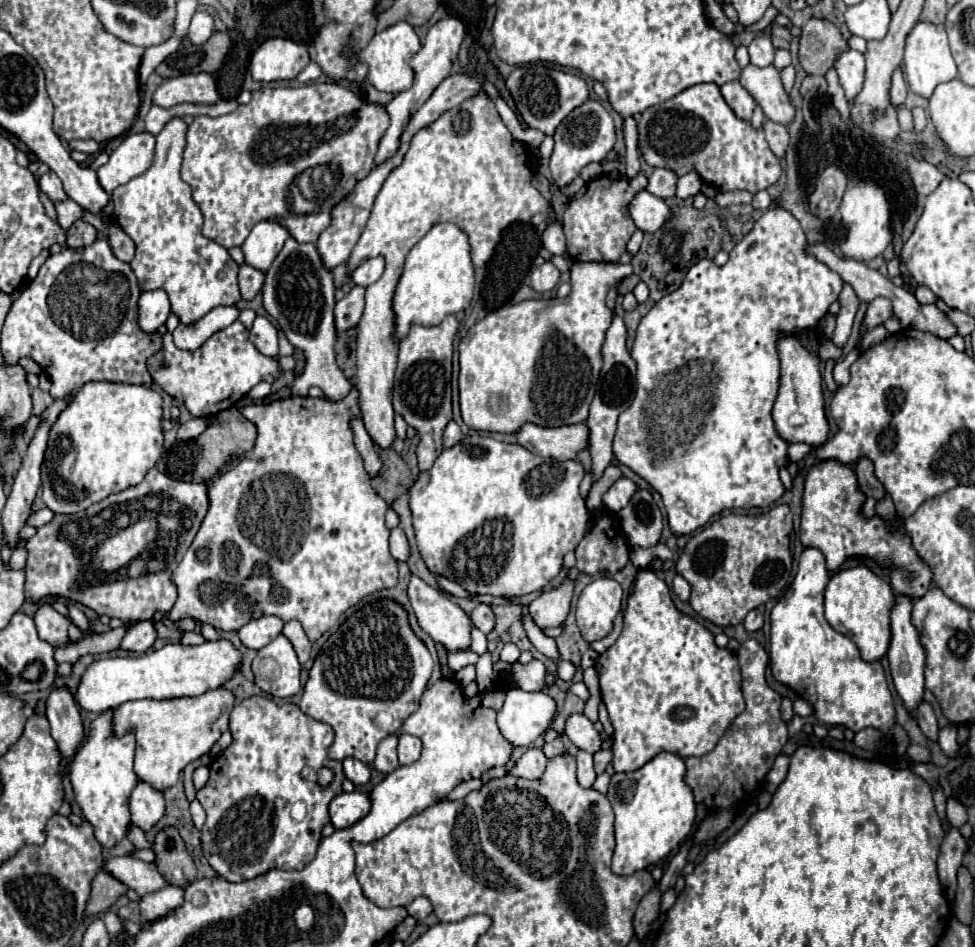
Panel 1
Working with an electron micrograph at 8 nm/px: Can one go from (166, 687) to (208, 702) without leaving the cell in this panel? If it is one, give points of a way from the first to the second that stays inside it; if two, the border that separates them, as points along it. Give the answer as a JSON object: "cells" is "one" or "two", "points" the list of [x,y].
{"cells":"two","points":[[114,710],[119,705],[127,703],[127,701],[196,697],[207,691],[225,686]]}

